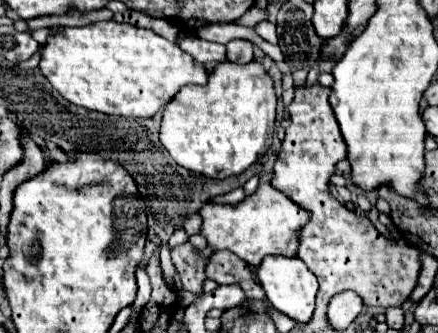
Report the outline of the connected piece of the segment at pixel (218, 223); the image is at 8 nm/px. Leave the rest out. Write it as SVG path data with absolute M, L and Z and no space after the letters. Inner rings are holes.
M269 183L259 185L253 195L247 195L241 203L237 205L223 205L223 203L213 203L207 201L201 211L199 211L203 223L201 223L201 235L207 239L209 247L213 251L231 251L239 259L247 261L249 265L257 267L265 255L285 255L285 257L295 257L297 245L299 245L299 229L309 221L309 213L303 211L297 203L293 203L287 195L281 191L273 189Z

